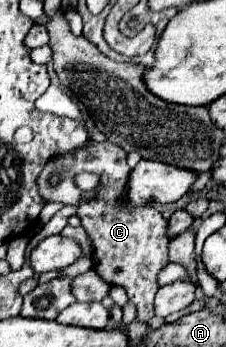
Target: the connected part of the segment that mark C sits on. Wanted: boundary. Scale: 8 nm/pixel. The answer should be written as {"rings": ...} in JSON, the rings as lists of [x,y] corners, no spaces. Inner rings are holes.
{"rings":[[[108,140],[87,141],[87,145],[57,155],[49,159],[43,171],[37,177],[39,193],[47,203],[59,201],[63,205],[75,205],[81,225],[85,227],[93,243],[93,269],[109,285],[121,285],[127,291],[127,297],[137,307],[137,319],[147,323],[153,317],[153,297],[157,293],[157,273],[169,263],[165,237],[165,219],[153,205],[131,205],[125,199],[131,167],[127,165],[127,153]],[[79,171],[91,171],[99,175],[99,185],[95,187],[97,195],[93,199],[83,199],[83,191],[75,185],[75,175]],[[51,173],[63,173],[63,179],[57,187],[47,183]]]}

